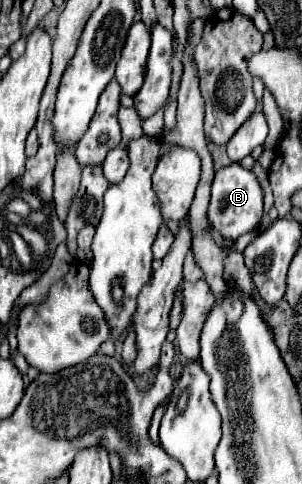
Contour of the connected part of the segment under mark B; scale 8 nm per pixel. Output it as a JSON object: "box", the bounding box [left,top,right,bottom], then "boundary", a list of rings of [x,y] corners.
{"box":[207,164,263,240],"boundary":[[[231,164],[215,172],[207,218],[223,238],[235,240],[241,234],[253,230],[261,222],[261,216],[263,216],[263,188],[251,170],[243,168],[241,164]]]}

